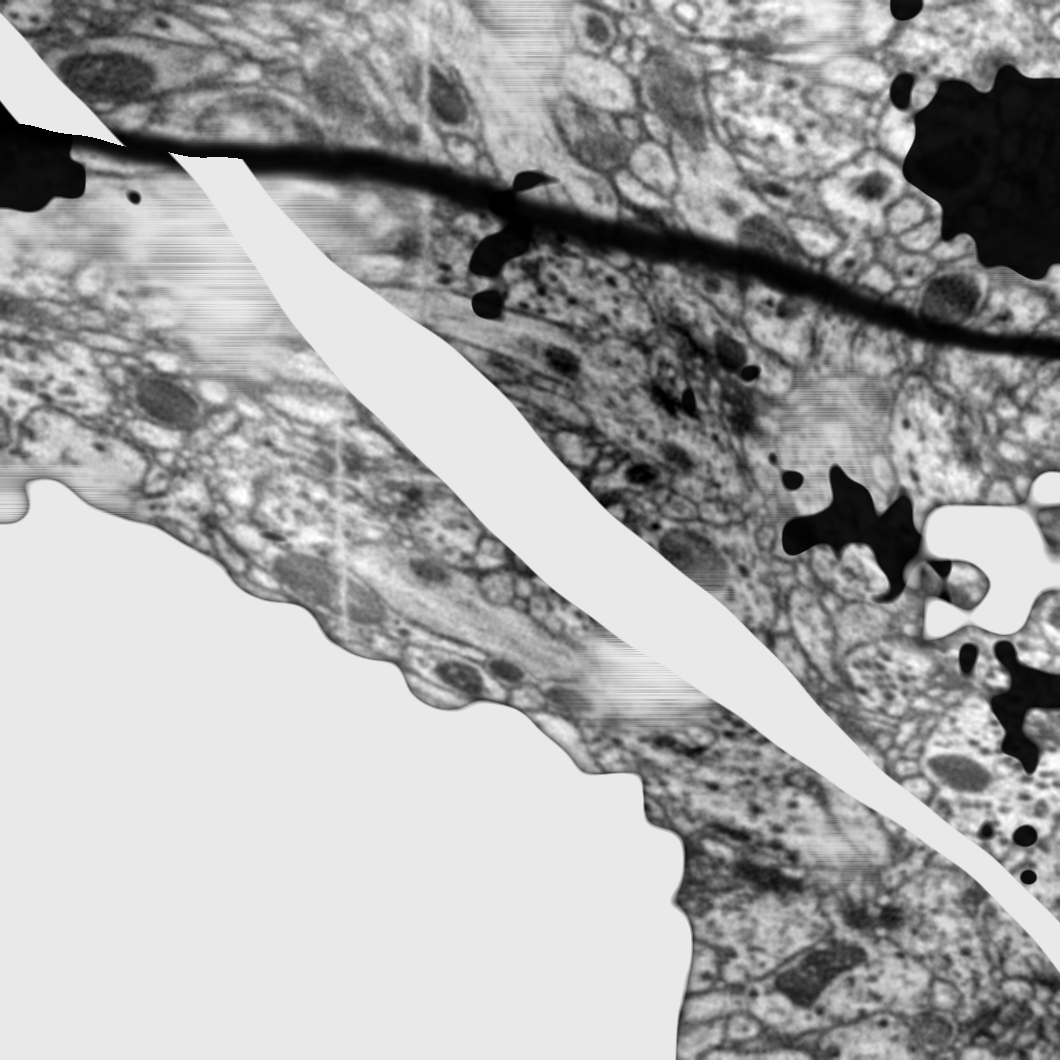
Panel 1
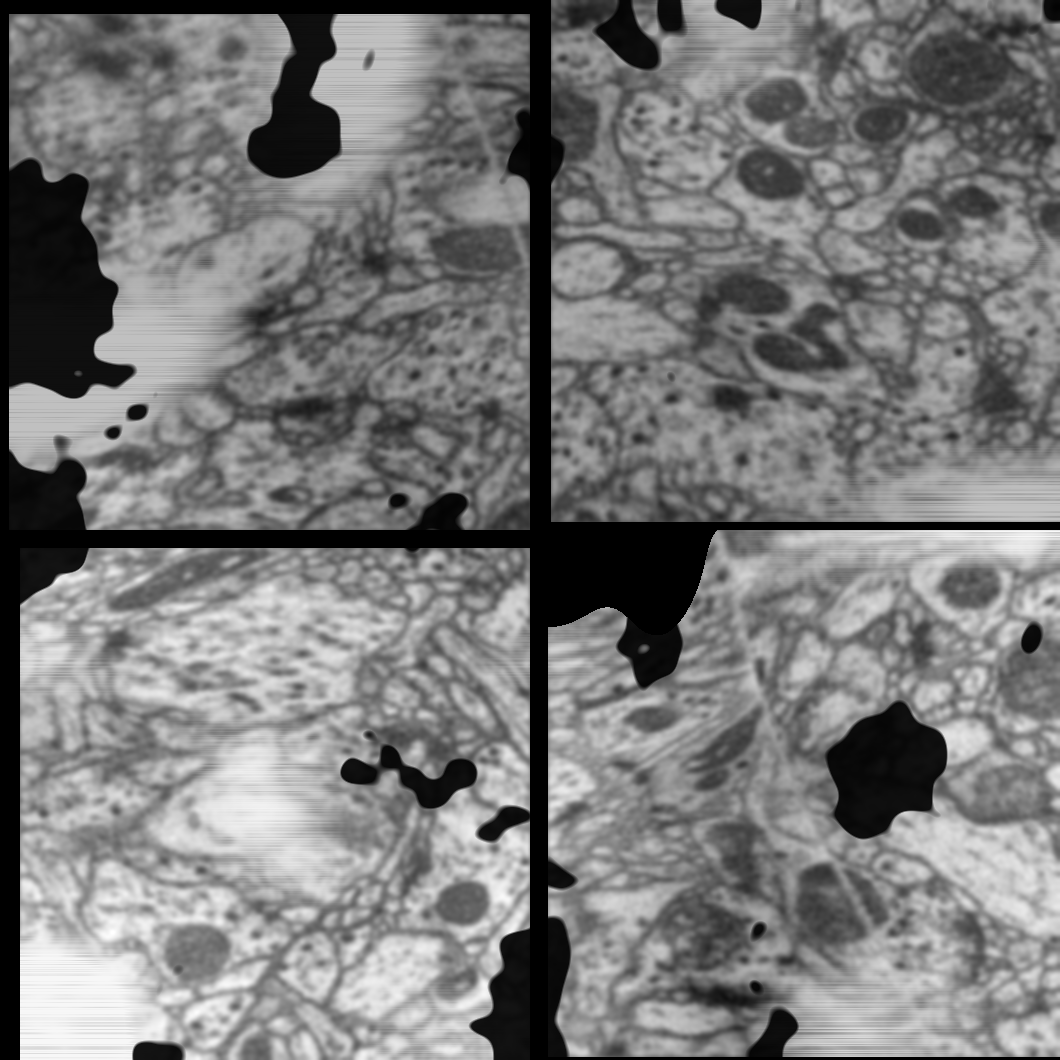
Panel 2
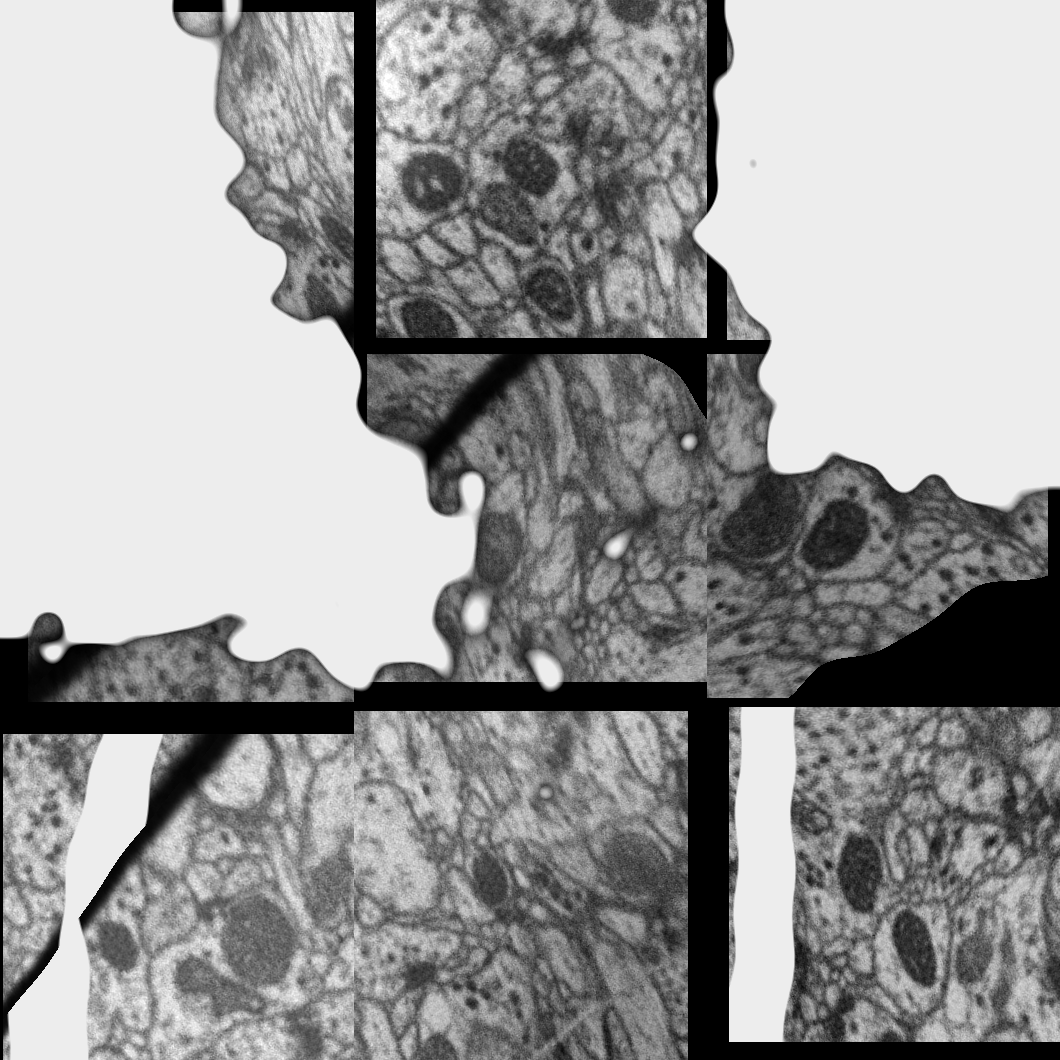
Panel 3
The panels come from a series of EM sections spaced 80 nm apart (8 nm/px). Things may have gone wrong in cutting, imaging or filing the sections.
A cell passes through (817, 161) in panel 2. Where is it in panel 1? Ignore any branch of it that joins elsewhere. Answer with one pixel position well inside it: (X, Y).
(907, 215)

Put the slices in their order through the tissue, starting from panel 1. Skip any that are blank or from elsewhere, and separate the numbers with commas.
1, 3, 2

